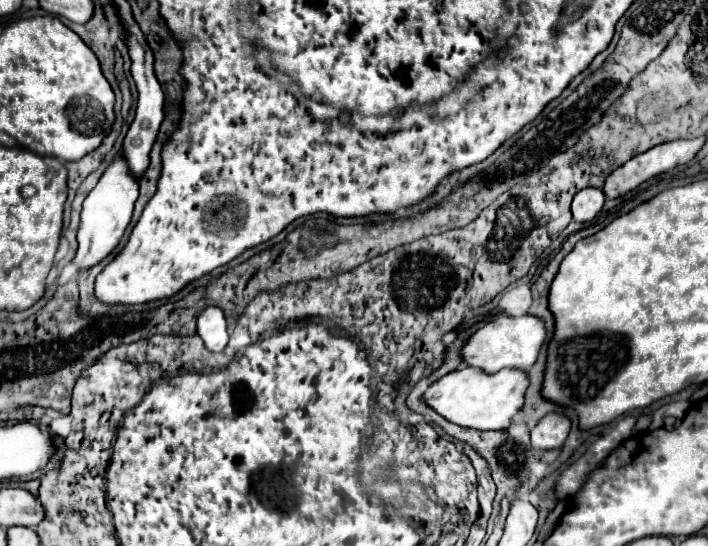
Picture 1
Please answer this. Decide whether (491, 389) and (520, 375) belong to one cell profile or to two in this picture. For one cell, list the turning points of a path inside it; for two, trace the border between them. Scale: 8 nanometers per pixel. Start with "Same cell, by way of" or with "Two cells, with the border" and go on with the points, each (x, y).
Same cell, by way of (506, 386)

